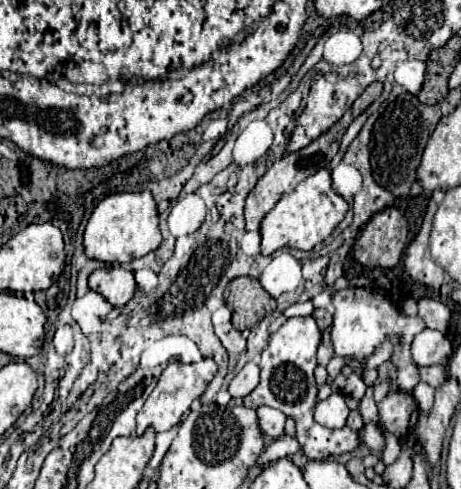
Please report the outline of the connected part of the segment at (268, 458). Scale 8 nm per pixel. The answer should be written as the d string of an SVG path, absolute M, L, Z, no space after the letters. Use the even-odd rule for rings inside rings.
M280 436L278 440L274 440L264 452L262 452L262 456L258 458L258 464L262 464L262 466L268 466L272 460L278 460L278 458L282 458L282 456L292 456L292 454L296 454L296 452L300 452L300 444L294 440L294 438L290 438L290 436Z

